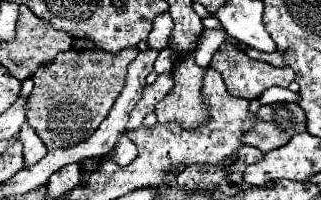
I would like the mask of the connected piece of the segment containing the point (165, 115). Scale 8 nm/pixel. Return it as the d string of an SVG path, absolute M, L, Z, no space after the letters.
M182 56L174 66L174 88L156 104L160 124L178 122L186 128L196 128L206 120L206 106L200 98L204 68L196 66L194 56Z

